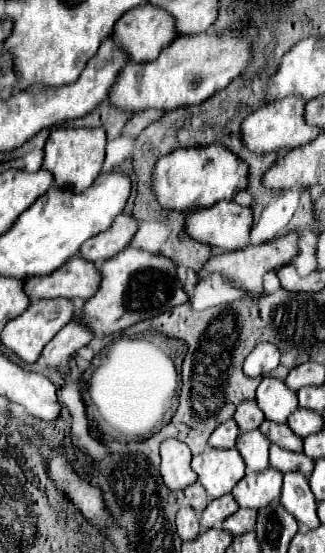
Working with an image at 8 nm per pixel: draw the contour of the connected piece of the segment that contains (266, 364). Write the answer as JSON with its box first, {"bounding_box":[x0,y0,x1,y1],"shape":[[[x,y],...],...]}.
{"bounding_box":[242,342,280,378],"shape":[[[264,342],[264,344],[258,344],[248,354],[242,370],[248,378],[256,378],[256,376],[266,376],[278,364],[280,364],[280,350],[276,350],[276,346],[272,346],[270,342]]]}

